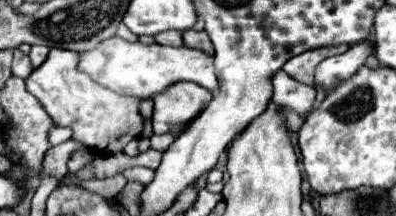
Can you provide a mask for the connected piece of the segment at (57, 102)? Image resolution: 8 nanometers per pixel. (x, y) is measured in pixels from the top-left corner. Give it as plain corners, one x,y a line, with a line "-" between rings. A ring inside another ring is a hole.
52,48
48,58
42,66
34,68
32,74
26,78
28,92
38,98
42,108
48,112
48,116
58,126
68,126
74,130
74,140
86,144
88,148
94,148
88,142
106,142
106,148
96,148
98,152
122,152
124,146
140,136
142,132
142,116
138,110
140,100
134,100
132,96
118,96
116,92
96,84
90,74
78,70
80,54
72,50

